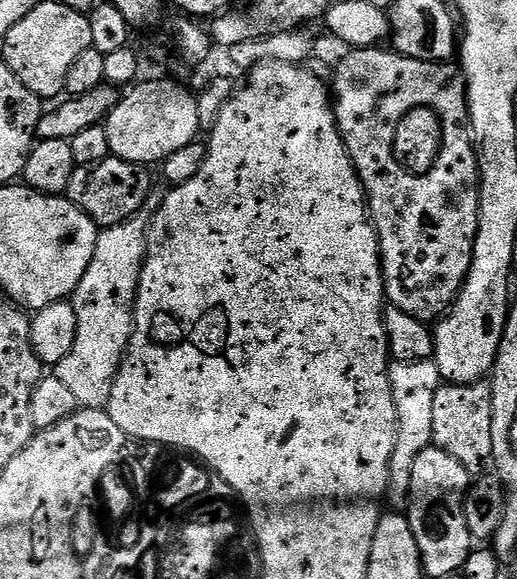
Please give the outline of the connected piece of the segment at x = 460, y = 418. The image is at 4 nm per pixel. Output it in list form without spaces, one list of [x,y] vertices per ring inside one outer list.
[[[488,382],[443,385],[435,393],[432,446],[451,453],[471,477],[481,477],[494,462],[491,445],[491,389]]]

